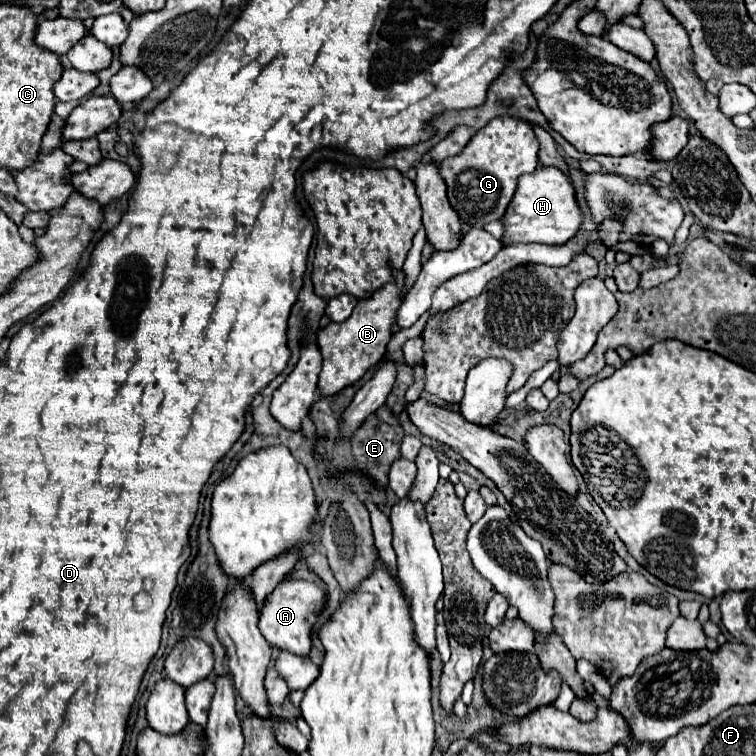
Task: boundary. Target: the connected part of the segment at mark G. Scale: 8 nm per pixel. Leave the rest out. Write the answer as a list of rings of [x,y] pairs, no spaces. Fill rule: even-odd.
[[[503,115],[479,129],[459,155],[441,161],[441,177],[447,183],[447,197],[461,223],[483,229],[485,223],[501,219],[513,199],[519,175],[537,169],[537,151],[539,143],[531,123]]]

